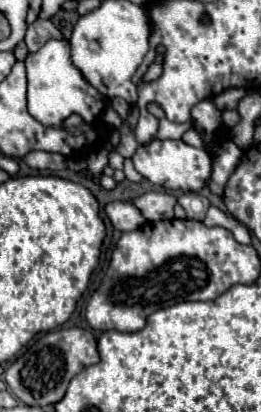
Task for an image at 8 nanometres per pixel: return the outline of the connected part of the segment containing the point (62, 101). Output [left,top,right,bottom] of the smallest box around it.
[28,41,106,127]

